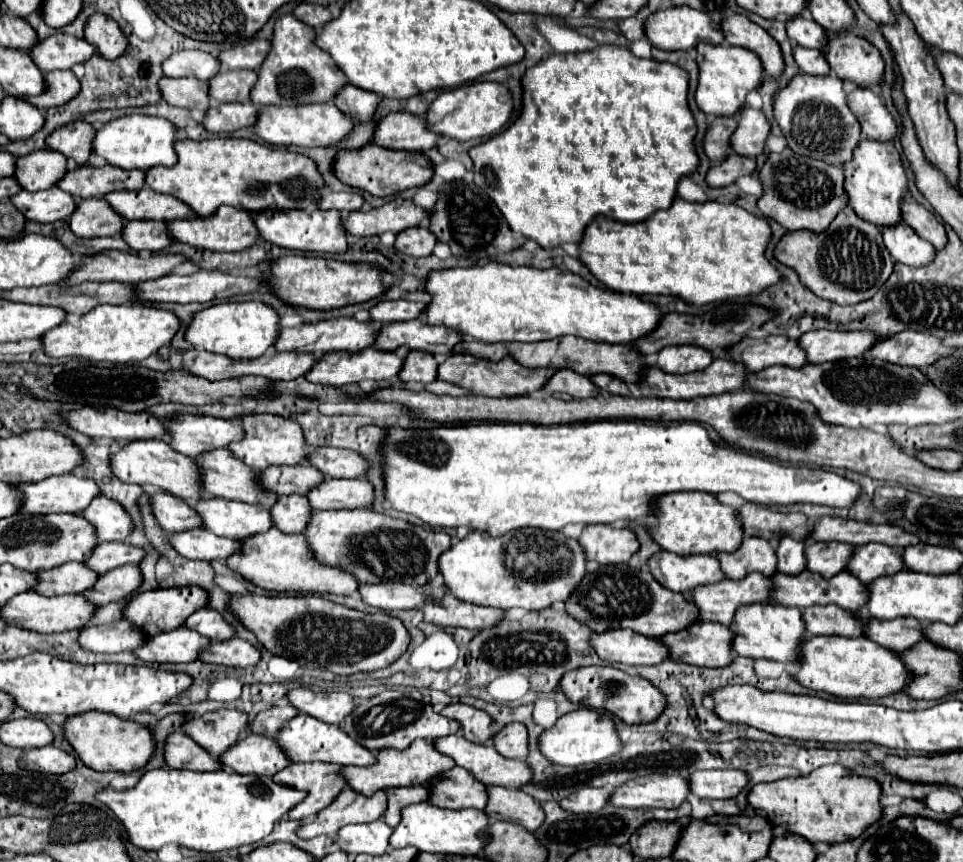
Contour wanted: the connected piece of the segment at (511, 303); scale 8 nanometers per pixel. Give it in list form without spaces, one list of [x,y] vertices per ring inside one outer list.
[[[490,261],[484,267],[442,269],[426,277],[424,289],[430,295],[430,303],[424,309],[428,325],[444,325],[484,343],[528,343],[562,335],[604,343],[632,343],[632,339],[648,335],[650,327],[660,319],[654,303],[596,287],[584,277],[556,267],[542,271]]]

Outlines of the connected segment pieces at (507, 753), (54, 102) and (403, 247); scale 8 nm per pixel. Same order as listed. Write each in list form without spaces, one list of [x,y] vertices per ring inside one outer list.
[[[510,723],[502,731],[498,731],[488,743],[508,759],[526,759],[528,753],[528,731],[522,723]]]
[[[50,71],[44,75],[44,81],[48,83],[48,91],[44,91],[44,95],[26,99],[38,109],[62,107],[80,93],[80,81],[72,71]]]
[[[414,227],[414,229],[400,233],[394,247],[412,257],[428,257],[428,255],[432,255],[436,243],[438,243],[438,239],[430,231],[426,231],[422,227]]]

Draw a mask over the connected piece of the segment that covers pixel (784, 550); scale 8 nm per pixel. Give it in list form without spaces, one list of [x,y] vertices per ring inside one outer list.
[[[780,539],[778,543],[778,571],[784,575],[800,575],[806,569],[804,543],[794,539]]]

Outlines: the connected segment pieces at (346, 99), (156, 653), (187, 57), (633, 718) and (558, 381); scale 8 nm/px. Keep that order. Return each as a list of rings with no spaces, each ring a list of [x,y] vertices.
[[[346,85],[344,91],[340,95],[336,95],[336,103],[334,103],[342,113],[346,113],[348,117],[352,117],[354,121],[360,123],[368,123],[374,121],[374,113],[380,105],[380,97],[376,93]]]
[[[180,627],[180,629],[164,633],[164,635],[148,637],[148,643],[144,647],[136,649],[134,655],[146,663],[190,663],[190,661],[196,661],[200,657],[200,651],[204,651],[210,643],[212,641],[206,639],[204,635],[200,635],[198,631],[192,631],[188,627]]]
[[[180,51],[164,61],[164,73],[168,77],[196,77],[212,79],[220,73],[220,61],[206,51]]]
[[[610,665],[584,667],[584,669],[570,671],[560,681],[560,687],[572,703],[578,703],[584,707],[594,707],[594,709],[606,709],[608,713],[612,713],[614,717],[622,719],[628,725],[632,725],[632,723],[642,725],[642,723],[656,721],[662,715],[662,711],[666,709],[664,695],[660,691],[656,691],[656,687],[652,683],[648,683],[648,679],[644,679],[640,675],[630,675],[630,673],[610,667]]]
[[[556,371],[542,387],[542,393],[568,393],[574,399],[596,397],[596,385],[590,383],[586,375],[576,375],[572,371]]]

